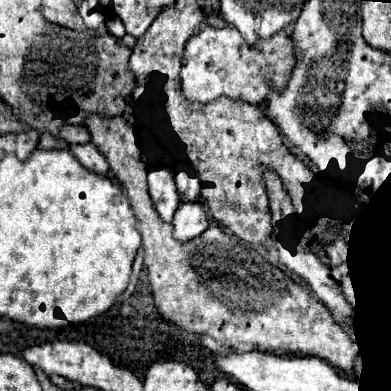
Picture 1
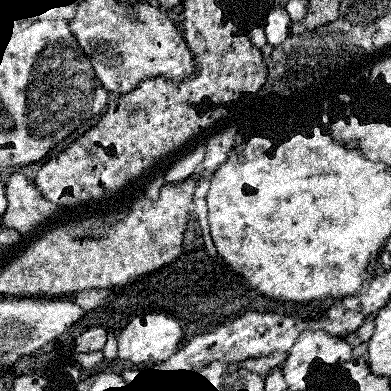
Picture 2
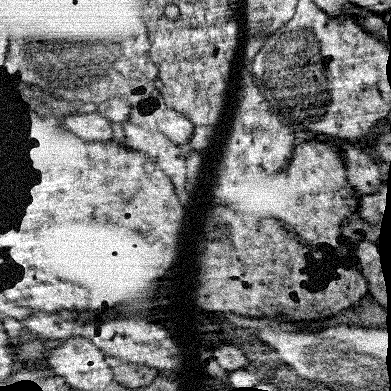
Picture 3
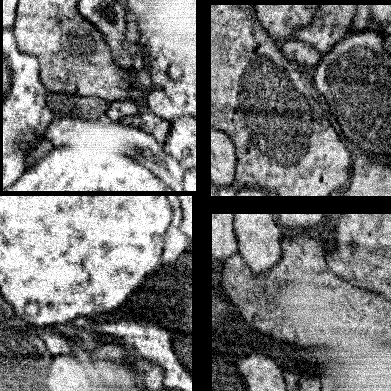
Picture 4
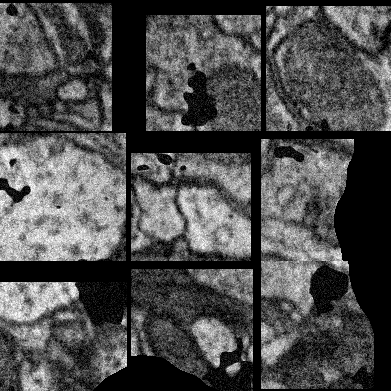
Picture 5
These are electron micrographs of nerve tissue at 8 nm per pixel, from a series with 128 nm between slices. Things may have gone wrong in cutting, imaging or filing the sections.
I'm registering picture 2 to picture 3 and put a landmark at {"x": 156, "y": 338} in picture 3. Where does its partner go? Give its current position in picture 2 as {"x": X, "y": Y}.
{"x": 233, "y": 331}

